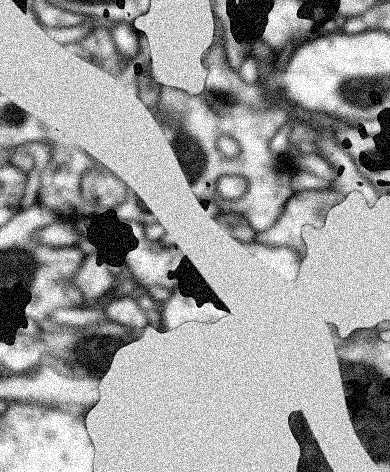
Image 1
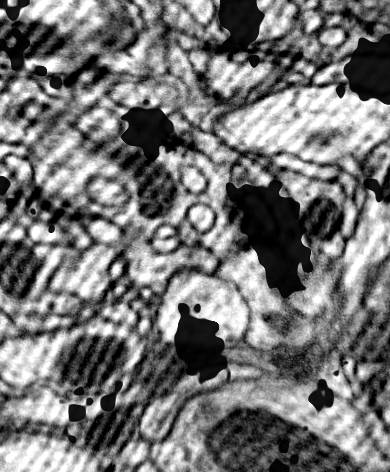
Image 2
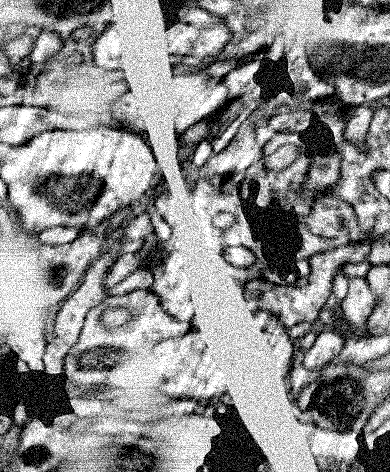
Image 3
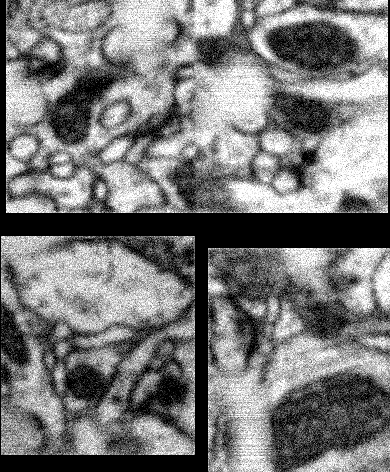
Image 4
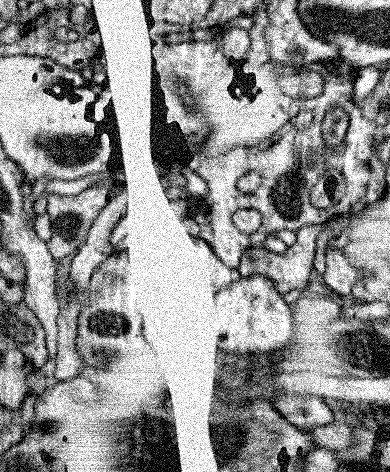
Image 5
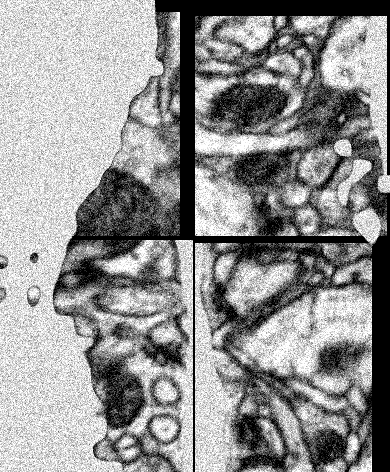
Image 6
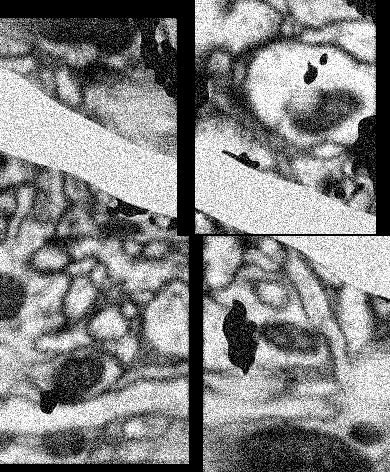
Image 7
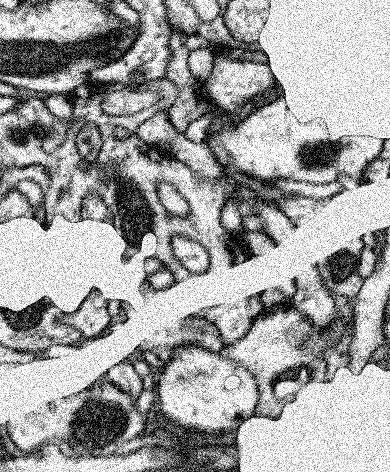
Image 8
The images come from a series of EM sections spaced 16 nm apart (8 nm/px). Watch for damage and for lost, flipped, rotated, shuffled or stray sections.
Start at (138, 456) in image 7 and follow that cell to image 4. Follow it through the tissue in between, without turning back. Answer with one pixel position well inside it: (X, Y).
(278, 143)

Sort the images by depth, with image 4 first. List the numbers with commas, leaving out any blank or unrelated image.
4, 2, 6, 8, 5, 1, 3, 7

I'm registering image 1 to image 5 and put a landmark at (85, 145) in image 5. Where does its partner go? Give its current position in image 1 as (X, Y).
(351, 89)

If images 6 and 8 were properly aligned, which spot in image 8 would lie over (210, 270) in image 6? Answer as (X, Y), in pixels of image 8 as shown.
(185, 64)

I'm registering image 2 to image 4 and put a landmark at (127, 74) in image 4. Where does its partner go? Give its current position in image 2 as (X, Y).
(92, 152)

